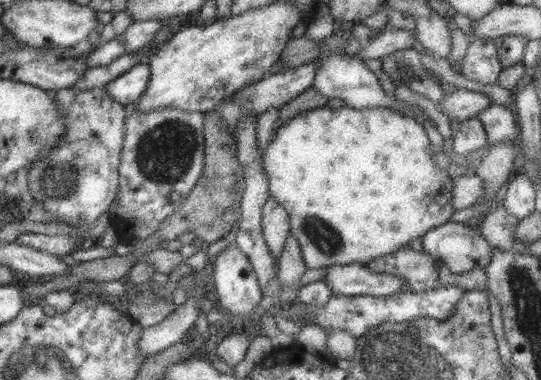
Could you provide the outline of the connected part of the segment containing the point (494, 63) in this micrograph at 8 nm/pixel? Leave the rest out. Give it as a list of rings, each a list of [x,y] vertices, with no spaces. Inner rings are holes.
[[[491,39],[471,40],[460,65],[460,74],[477,83],[493,84],[501,69],[501,61]]]

